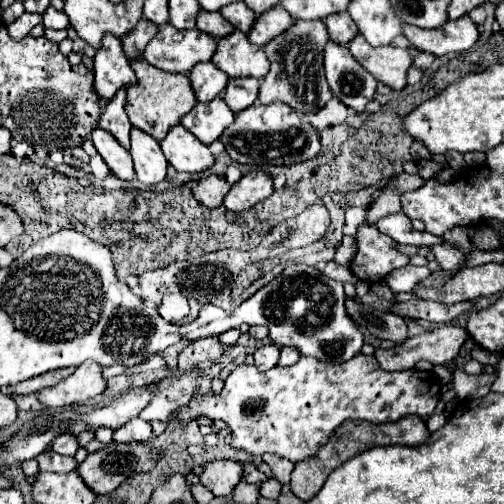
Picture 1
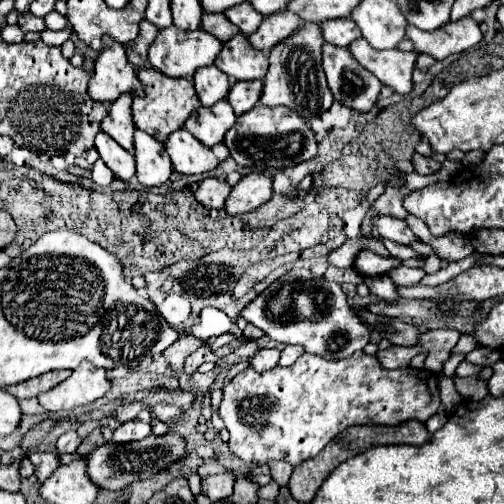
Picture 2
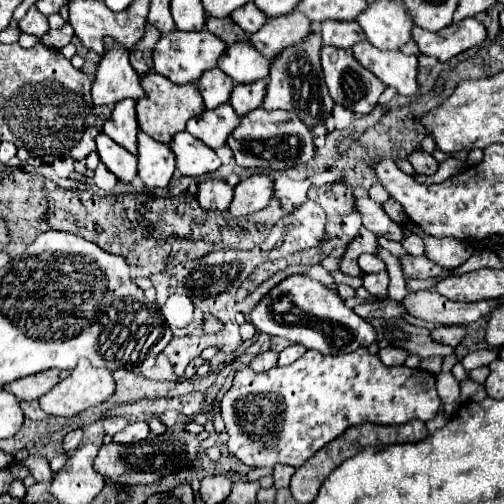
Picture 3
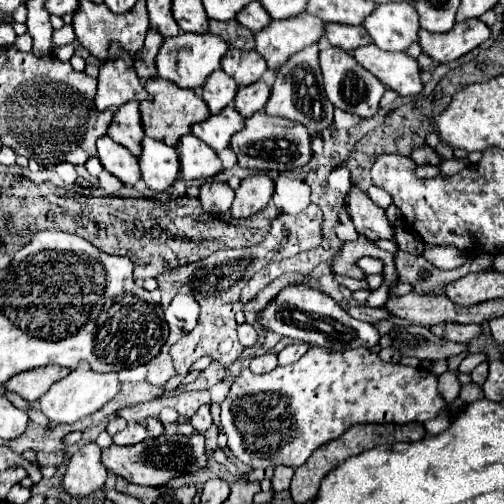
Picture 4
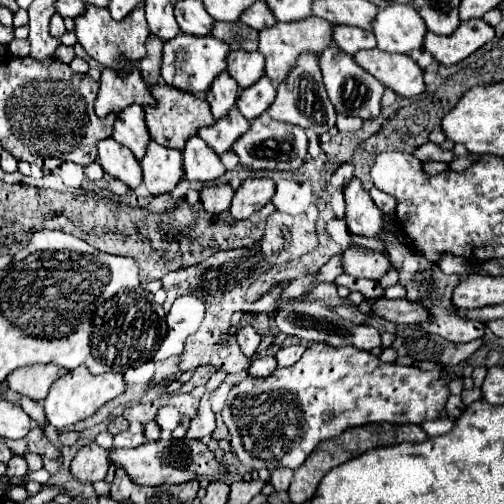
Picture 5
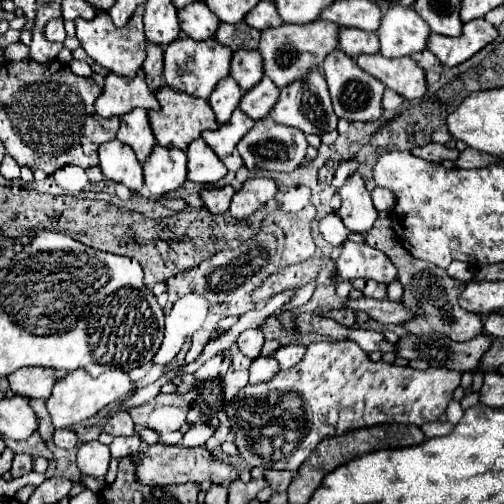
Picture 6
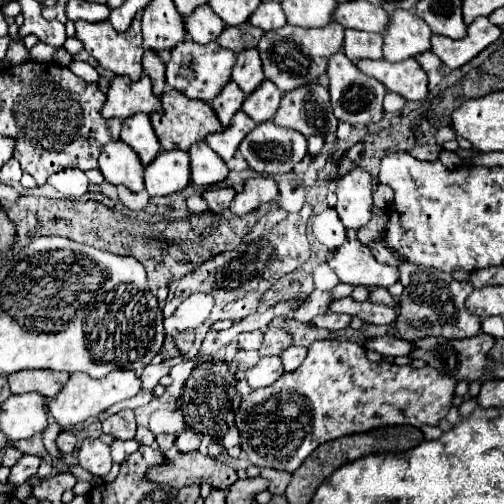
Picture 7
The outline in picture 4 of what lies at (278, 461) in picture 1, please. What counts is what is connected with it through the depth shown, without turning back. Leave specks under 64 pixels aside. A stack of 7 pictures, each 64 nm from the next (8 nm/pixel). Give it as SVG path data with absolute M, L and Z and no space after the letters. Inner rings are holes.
M286 466L274 468L274 476L272 476L272 488L274 488L274 492L288 490L290 480L292 480L292 474L294 474L292 468L286 468Z

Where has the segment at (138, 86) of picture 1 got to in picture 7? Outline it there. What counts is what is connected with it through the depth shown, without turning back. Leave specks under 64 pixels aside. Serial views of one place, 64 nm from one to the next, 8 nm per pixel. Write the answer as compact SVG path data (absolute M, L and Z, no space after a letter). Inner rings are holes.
M176 90L164 92L160 96L160 100L162 100L162 108L164 110L160 114L158 112L152 114L150 120L152 120L152 128L154 128L154 132L156 132L158 140L160 140L162 150L174 150L174 148L178 148L178 150L188 152L188 148L194 142L204 140L212 132L222 132L224 130L222 124L220 124L220 120L216 118L214 110L206 102L202 102L202 100L188 100L184 94L176 92Z

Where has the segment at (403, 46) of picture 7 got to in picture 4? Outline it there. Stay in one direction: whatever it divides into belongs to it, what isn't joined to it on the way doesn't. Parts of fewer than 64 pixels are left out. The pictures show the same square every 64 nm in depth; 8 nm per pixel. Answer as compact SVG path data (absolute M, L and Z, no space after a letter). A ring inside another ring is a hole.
M392 2L392 4L378 4L378 8L372 10L370 16L366 16L364 24L362 24L368 34L372 36L372 42L382 48L382 50L390 50L390 52L404 52L412 42L418 40L418 14L412 8L410 2Z

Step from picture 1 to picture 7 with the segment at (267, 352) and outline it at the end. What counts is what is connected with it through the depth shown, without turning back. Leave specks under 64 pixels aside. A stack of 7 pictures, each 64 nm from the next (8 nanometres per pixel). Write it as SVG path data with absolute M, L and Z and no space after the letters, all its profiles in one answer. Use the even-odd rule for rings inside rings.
M266 356L266 358L260 358L260 362L246 372L246 376L248 376L250 388L262 388L276 382L282 376L282 372L284 368L280 362L280 356Z

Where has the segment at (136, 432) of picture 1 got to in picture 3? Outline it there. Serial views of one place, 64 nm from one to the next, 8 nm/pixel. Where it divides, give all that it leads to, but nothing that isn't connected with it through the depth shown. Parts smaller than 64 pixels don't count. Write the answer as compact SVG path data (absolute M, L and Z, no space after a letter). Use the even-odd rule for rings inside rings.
M130 422L122 432L116 432L112 440L120 444L134 444L134 442L146 440L148 434L150 434L150 428L146 422Z

